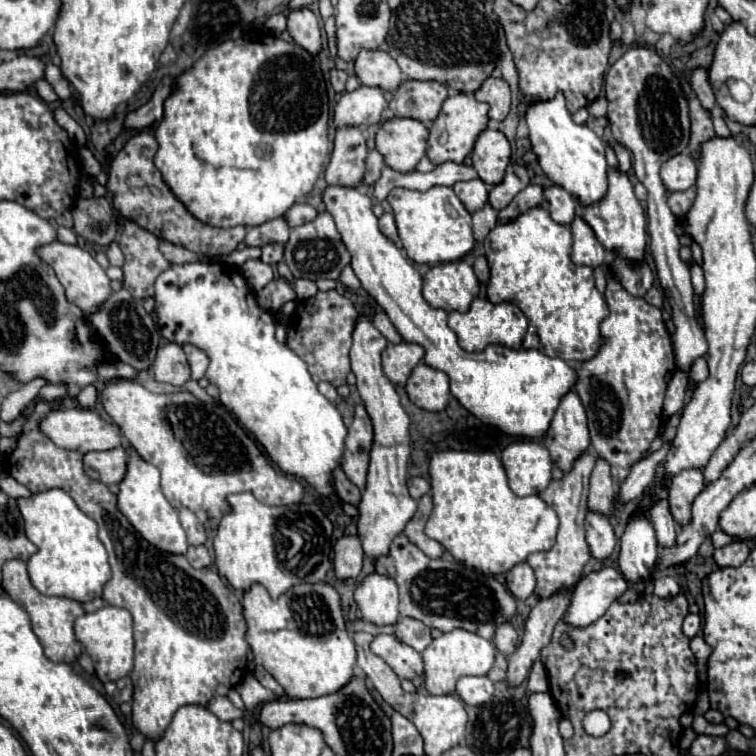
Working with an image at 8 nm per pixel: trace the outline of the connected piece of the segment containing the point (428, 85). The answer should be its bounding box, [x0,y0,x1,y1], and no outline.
[390,81,448,121]

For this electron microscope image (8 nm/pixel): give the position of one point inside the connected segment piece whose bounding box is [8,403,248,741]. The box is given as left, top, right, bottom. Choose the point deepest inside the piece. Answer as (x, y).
(189, 630)

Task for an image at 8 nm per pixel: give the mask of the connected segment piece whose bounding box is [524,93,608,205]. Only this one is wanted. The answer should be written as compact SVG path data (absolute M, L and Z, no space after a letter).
M558 93L552 101L532 103L526 109L526 123L530 129L530 143L534 153L538 155L542 171L554 185L564 187L578 203L594 205L608 191L608 165L606 165L606 149L604 143L596 137L592 129L586 125L578 125L572 121L564 95Z

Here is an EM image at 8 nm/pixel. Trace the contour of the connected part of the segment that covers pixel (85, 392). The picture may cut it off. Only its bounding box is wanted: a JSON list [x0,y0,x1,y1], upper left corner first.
[77,385,99,408]

